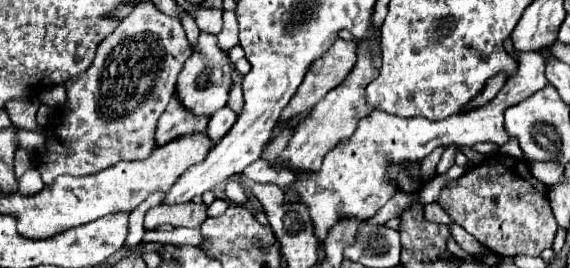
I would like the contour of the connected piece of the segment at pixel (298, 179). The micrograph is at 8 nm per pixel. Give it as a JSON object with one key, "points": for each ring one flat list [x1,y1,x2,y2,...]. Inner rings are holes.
{"points":[[521,53,521,57,519,57,519,69,517,69,517,73,513,75,513,77,509,77,509,81,505,83,505,87,499,91,499,95,495,97,495,99,491,99,487,105,483,105,483,107,479,107,479,109,475,109,475,111,467,111,467,113,459,113,459,115,453,115,453,117,447,117,447,119,443,119,443,121,425,121,423,117,415,117,415,119,401,119,401,117,393,117,393,115,389,115,389,113,381,113,381,111,373,111,369,117,365,117,365,121,361,121,361,125,359,125,359,129,353,133,353,137,351,139,347,139,347,141,343,141,337,149,333,149,327,157,325,157,325,161,323,161,323,169,321,171,317,171,317,173,293,173,293,171,273,171,271,167,269,167,269,163,267,161,263,161,263,159,257,159,255,163,251,163,249,167,245,167,245,171,243,171,243,175,245,177,249,177,251,181,255,181,255,183,275,183,275,185,279,185,281,189,285,189,285,187,291,187,297,195,299,195,299,201,301,203,305,203,305,205,309,205,309,215,313,217,313,225,315,225,315,233,317,233,317,237,321,239,321,243,323,243,323,239,325,239,325,233,329,231,329,227,339,219,339,213,355,213,357,217,361,217,361,219,369,219,369,217,373,217,375,213,377,213,377,209,379,207,383,207,391,197,393,197,393,193,395,193,395,189,393,189,393,185,389,185,389,181,387,181,387,159,391,157,393,161,403,161,403,159,407,159,407,157,419,157,419,161,423,159,423,157,427,157,433,149,437,149,437,147,441,147,441,145,449,145,449,143,455,143,455,145,469,145,469,147,473,147,473,145,477,145,477,143,485,143,485,141,491,141,491,143,497,143,497,145,505,145,507,141,509,141,509,135,505,133,505,127,501,125,501,121,503,121,503,113,505,113,505,109,509,107,509,105,517,105,517,103,521,103,521,101,525,101,527,97,531,97,533,93,537,93,539,89,543,89,545,87,545,57,541,55,541,53]]}

